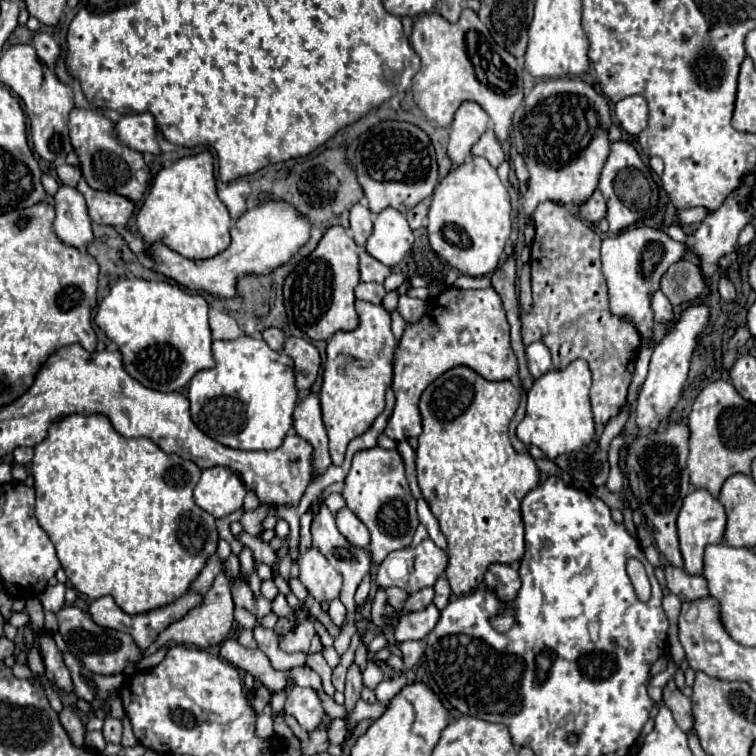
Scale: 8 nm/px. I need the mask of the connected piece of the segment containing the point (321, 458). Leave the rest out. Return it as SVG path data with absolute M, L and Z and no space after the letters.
M308 392L298 408L294 410L294 430L298 436L308 440L314 446L314 462L318 472L322 474L332 462L328 454L328 436L322 422L322 408L320 408L320 394Z

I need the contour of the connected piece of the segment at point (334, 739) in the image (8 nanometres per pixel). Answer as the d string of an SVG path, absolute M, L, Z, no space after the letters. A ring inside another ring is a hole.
M334 718L328 728L328 740L330 744L342 744L346 738L346 718Z

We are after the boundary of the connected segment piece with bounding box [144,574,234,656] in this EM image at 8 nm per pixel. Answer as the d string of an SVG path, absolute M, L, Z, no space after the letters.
M218 574L212 588L204 594L202 602L198 606L194 606L184 618L180 618L178 622L174 622L172 626L168 626L146 650L144 650L144 656L150 656L154 654L160 646L164 646L166 642L174 640L174 642L180 642L180 644L194 644L198 648L212 648L212 646L218 646L224 642L224 638L230 634L230 628L232 628L232 622L234 622L234 602L232 602L232 596L230 596L230 586L228 586L228 580L224 574Z

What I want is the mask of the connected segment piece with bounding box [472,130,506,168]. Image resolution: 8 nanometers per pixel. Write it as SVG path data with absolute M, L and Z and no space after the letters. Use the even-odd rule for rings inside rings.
M488 130L474 146L472 146L472 156L484 156L494 168L506 158L504 150L492 130Z

